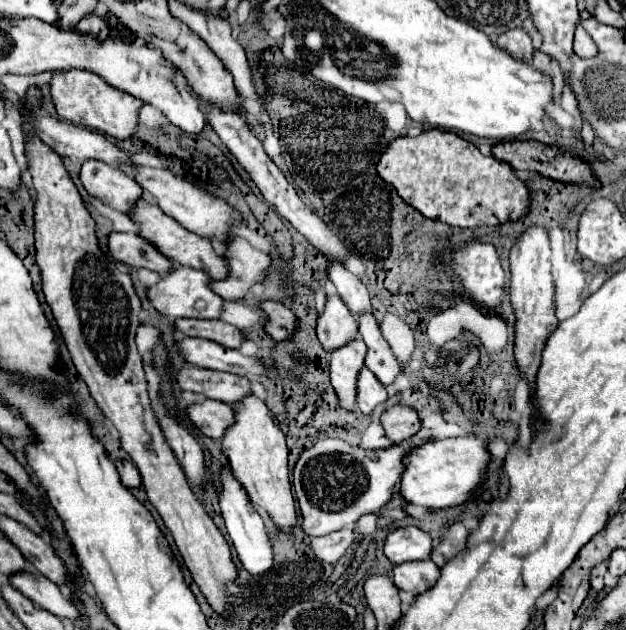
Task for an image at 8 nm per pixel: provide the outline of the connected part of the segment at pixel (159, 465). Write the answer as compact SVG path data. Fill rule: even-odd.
M24 130L26 136L26 158L28 158L28 172L32 174L34 188L36 188L36 204L34 204L34 220L36 220L36 264L42 272L42 292L46 296L46 304L52 308L52 314L58 322L60 334L68 346L68 352L72 356L72 362L78 370L78 374L84 378L92 398L96 400L102 414L112 422L112 426L120 434L122 448L128 452L132 462L136 464L142 486L148 494L150 504L158 510L162 516L166 528L172 532L174 542L188 566L188 570L194 576L194 582L200 586L202 594L208 596L210 606L216 612L226 612L226 582L232 582L236 578L236 568L230 558L230 548L212 522L212 518L206 514L204 506L198 502L198 498L192 494L184 472L180 470L180 464L176 456L172 454L168 442L164 440L164 434L160 430L160 424L154 416L150 394L148 394L148 382L144 372L142 356L136 348L136 328L140 326L140 300L134 292L128 266L118 264L110 258L106 258L96 240L94 220L90 212L84 208L82 196L78 194L74 182L70 180L60 156L48 148L40 138L36 138L30 130Z

